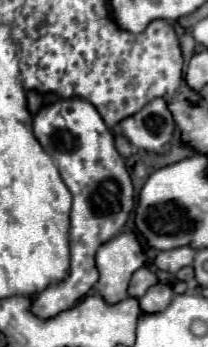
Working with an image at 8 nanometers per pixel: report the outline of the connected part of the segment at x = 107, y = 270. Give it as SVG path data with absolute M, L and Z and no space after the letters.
M123 232L115 240L103 244L97 252L97 268L101 278L97 292L109 302L117 304L127 298L127 286L131 274L145 264L145 252L135 234Z

